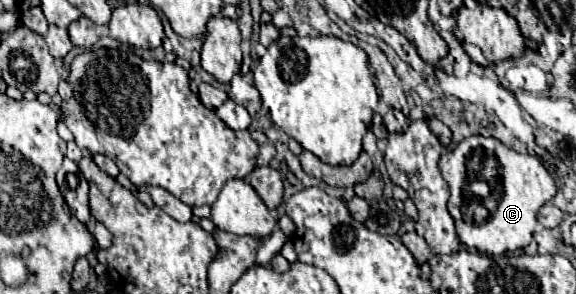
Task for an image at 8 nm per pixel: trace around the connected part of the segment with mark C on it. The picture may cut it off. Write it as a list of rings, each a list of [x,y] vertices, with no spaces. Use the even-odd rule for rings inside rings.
[[[469,136],[465,140],[461,140],[457,144],[457,148],[445,156],[445,160],[443,160],[443,164],[439,164],[439,168],[441,168],[441,176],[445,178],[445,182],[449,184],[449,190],[451,190],[447,208],[455,220],[455,230],[457,230],[459,240],[467,248],[477,248],[479,252],[485,252],[485,254],[503,254],[503,252],[513,252],[513,250],[525,248],[531,242],[531,236],[537,228],[539,208],[545,202],[549,202],[557,192],[551,174],[545,170],[545,166],[541,164],[541,160],[537,156],[519,154],[519,152],[503,146],[495,138]],[[489,158],[495,158],[497,166],[499,166],[495,178],[489,178],[485,174],[485,166],[487,166]]]

